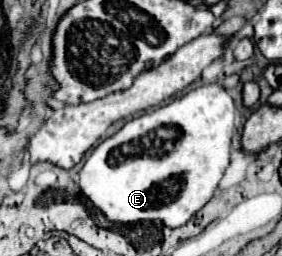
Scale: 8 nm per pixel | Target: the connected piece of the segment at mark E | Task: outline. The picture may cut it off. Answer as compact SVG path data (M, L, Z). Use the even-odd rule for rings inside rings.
M206 84L190 90L182 98L132 118L114 136L106 138L90 152L80 174L80 188L92 204L112 222L162 220L170 228L186 224L216 192L220 178L230 164L236 106L220 84Z

